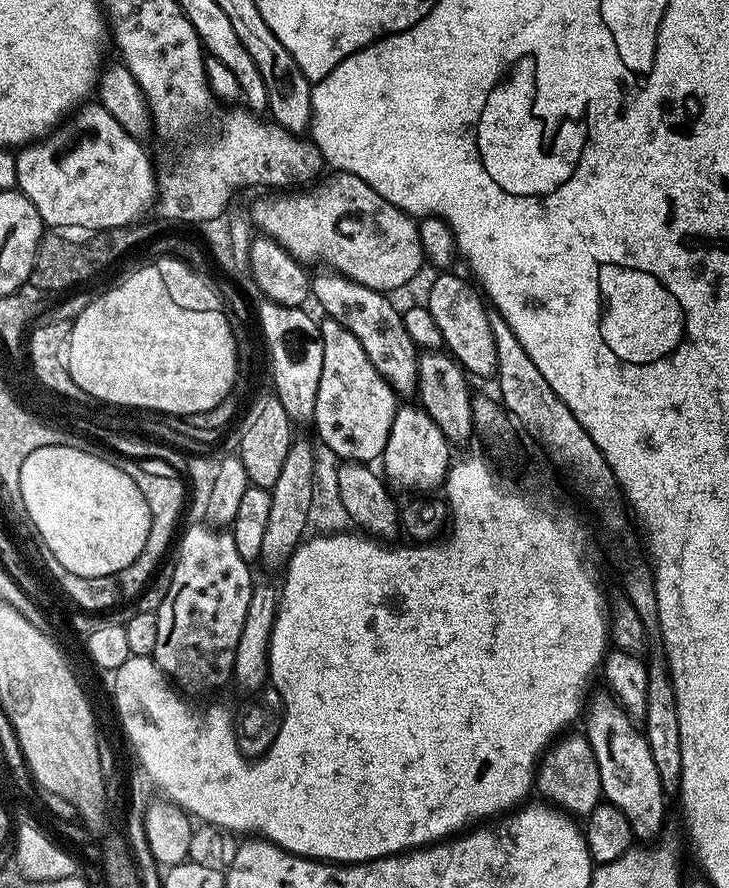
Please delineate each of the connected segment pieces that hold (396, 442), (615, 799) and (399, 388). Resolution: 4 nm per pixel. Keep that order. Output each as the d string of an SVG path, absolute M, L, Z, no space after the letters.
M412 404L396 409L394 426L384 447L382 472L393 489L405 488L410 492L408 494L428 494L433 491L431 488L439 489L443 485L454 460L453 449L442 434L438 422L434 422L434 418L430 418L423 408Z
M611 694L603 695L591 697L582 728L583 735L587 736L594 750L594 758L598 762L598 774L602 778L604 791L603 799L622 810L622 814L626 814L626 822L630 822L633 837L637 841L652 840L664 824L666 793L654 766L648 739L637 725L636 728L632 725L635 723Z
M321 267L321 272L313 271L310 276L310 292L318 303L324 307L323 315L346 326L358 342L362 342L362 350L388 384L396 392L397 397L408 398L417 391L418 362L420 361L416 343L406 334L404 317L401 309L391 304L389 297L378 290L370 290L370 286L362 286L343 276L340 272L333 272L331 268Z

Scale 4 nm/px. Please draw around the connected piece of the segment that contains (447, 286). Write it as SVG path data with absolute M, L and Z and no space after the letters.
M444 270L437 275L440 277L428 288L426 307L430 314L434 314L438 330L442 330L444 348L463 366L464 371L473 377L491 377L496 370L496 354L494 334L491 333L488 317L489 309L477 285L471 279L463 280L462 277L455 276L456 274L452 270Z

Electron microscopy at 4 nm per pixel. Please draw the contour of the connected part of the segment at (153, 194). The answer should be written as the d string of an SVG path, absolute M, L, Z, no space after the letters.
M88 102L81 105L73 113L71 120L70 125L63 125L60 129L44 137L43 140L33 141L31 144L25 145L17 151L15 155L15 165L18 175L16 179L17 189L34 202L35 209L39 212L40 220L51 229L56 229L58 226L82 226L84 229L98 230L102 228L127 228L135 225L137 221L139 221L136 219L138 219L151 204L153 207L154 201L158 196L156 168L154 167L154 163L152 164L151 158L144 153L144 148L140 145L143 143L141 143L137 137L131 136L130 133L103 108L103 105L98 102Z

